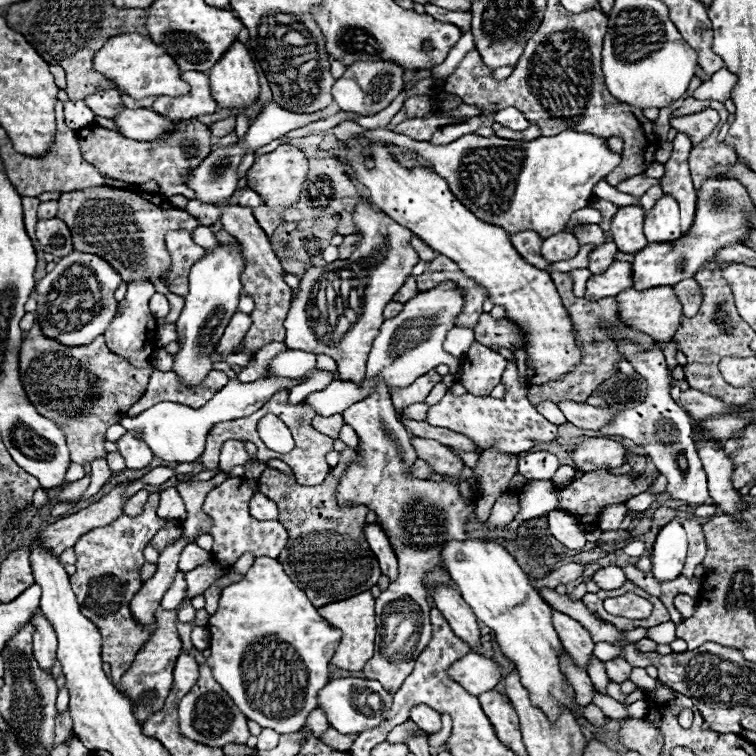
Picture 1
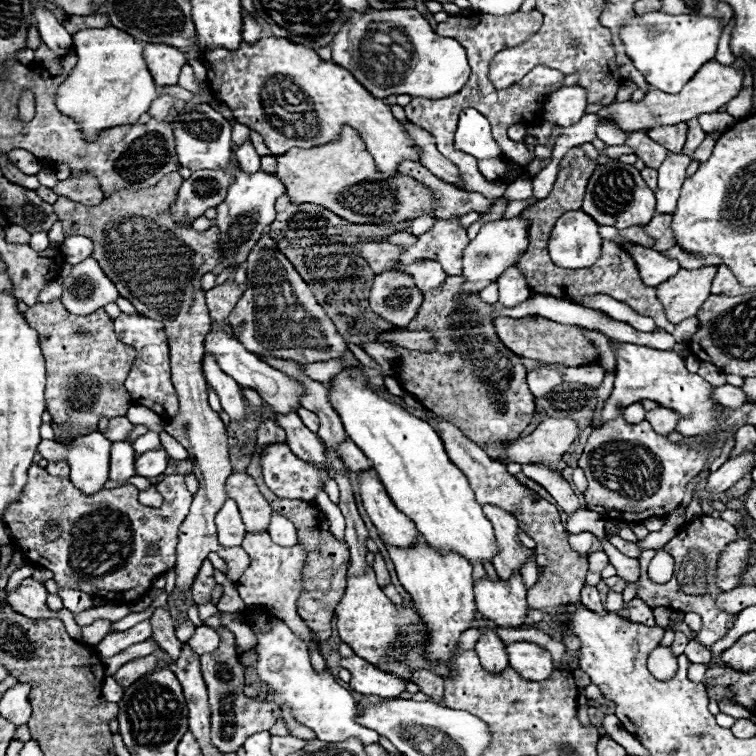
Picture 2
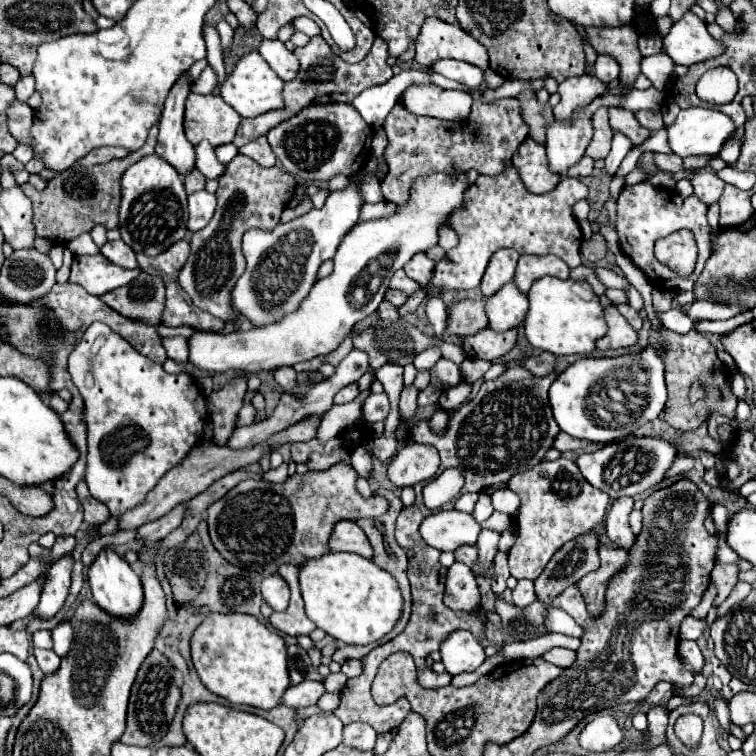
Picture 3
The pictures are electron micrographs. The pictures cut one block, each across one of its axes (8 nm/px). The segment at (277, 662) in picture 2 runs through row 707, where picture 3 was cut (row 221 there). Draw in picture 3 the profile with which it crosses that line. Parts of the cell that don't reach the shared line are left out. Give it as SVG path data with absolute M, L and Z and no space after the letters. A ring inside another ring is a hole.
M360 174L350 176L352 184L346 190L330 192L320 210L312 208L304 216L290 222L280 222L272 232L264 232L264 228L250 228L244 234L242 252L246 258L246 270L230 292L236 312L246 316L258 328L276 324L286 314L296 312L318 280L320 264L334 258L342 238L358 222L358 212L364 204L356 188L358 178Z

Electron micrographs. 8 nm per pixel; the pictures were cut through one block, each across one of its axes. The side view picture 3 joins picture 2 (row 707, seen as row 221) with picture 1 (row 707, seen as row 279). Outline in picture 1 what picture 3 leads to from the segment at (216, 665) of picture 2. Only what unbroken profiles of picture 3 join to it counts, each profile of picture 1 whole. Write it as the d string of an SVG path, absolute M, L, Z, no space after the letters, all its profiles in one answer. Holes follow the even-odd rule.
M200 664L200 678L196 686L180 700L178 726L180 726L180 734L186 736L188 740L194 740L212 748L222 748L232 742L246 744L246 740L250 738L248 718L240 712L240 708L232 702L232 698L214 680L212 668L208 664Z

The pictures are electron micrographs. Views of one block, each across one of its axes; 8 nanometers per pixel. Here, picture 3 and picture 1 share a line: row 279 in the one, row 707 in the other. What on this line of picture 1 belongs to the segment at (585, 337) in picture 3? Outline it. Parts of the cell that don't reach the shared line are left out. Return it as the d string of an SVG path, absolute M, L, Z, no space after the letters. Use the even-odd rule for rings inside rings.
M470 536L466 540L448 540L442 546L442 560L476 618L494 630L504 656L518 668L522 684L532 694L532 702L550 718L560 714L560 706L570 708L574 690L558 666L562 642L552 626L552 608L530 584L528 574L522 572L514 556L494 540Z

